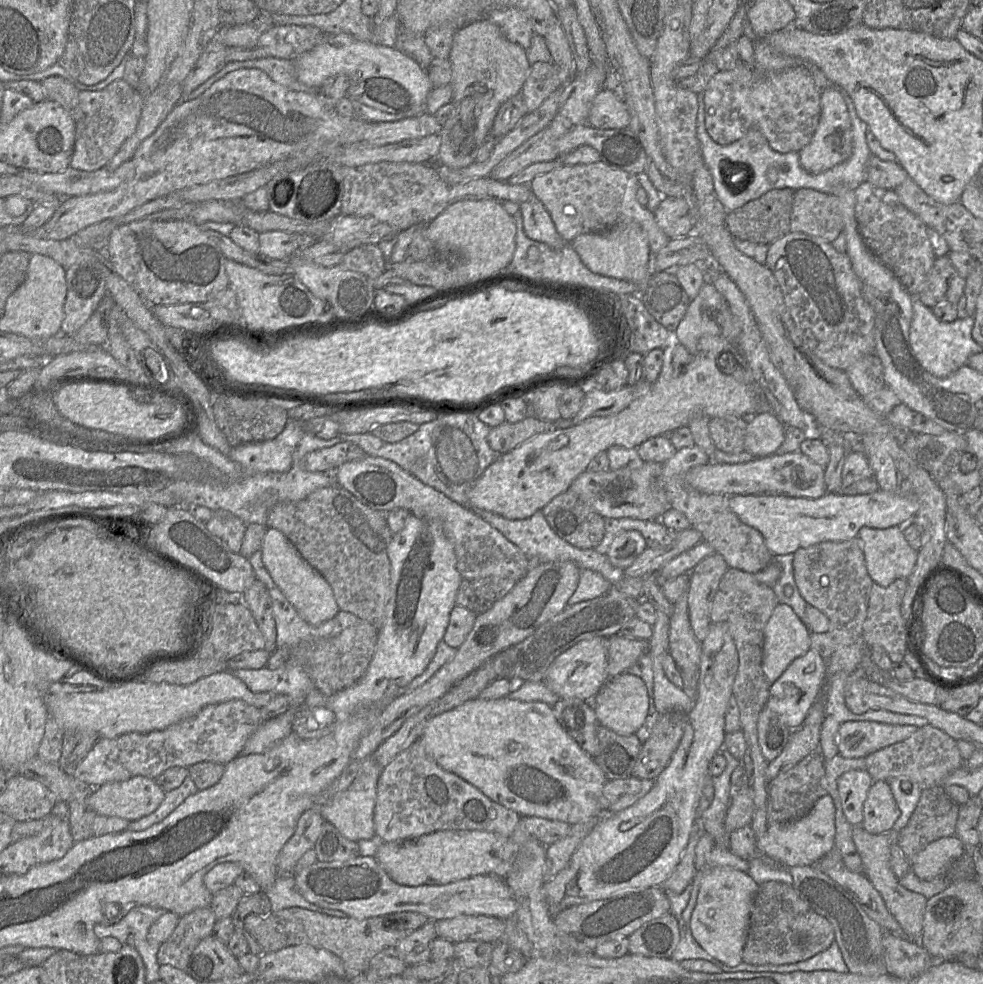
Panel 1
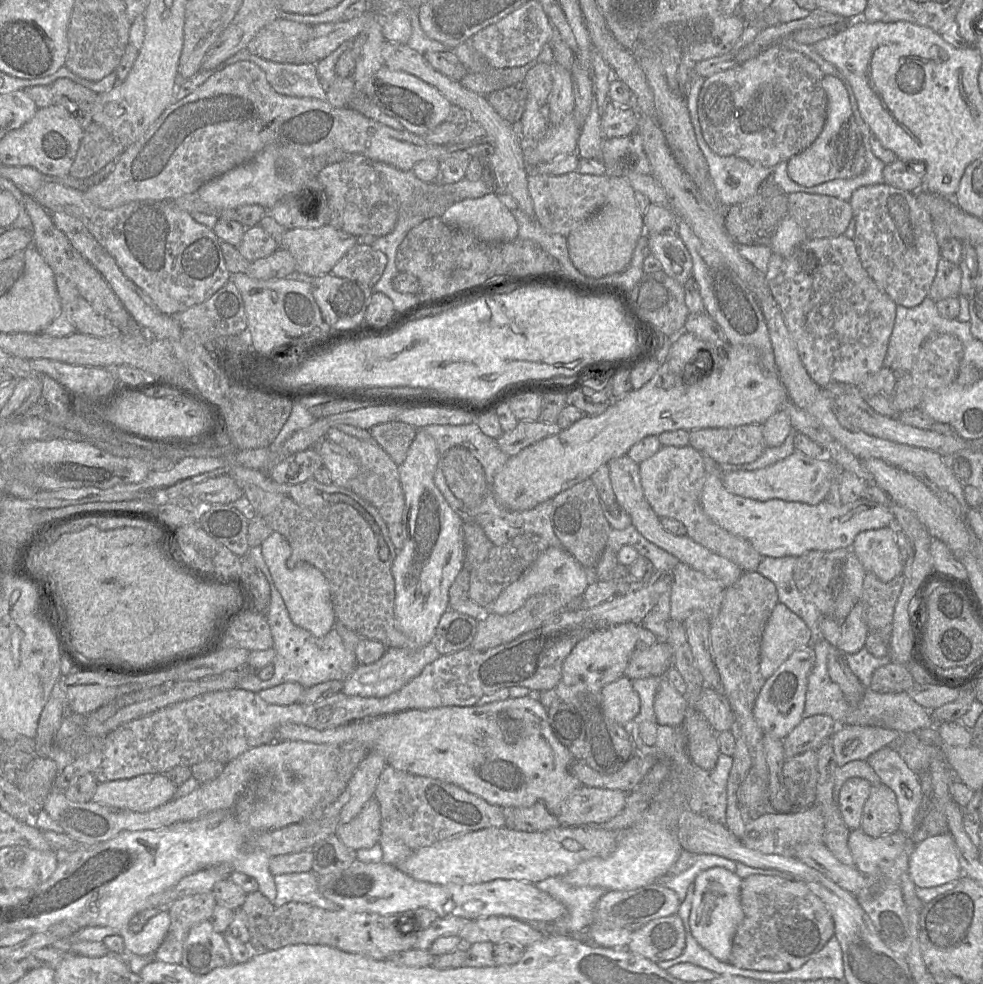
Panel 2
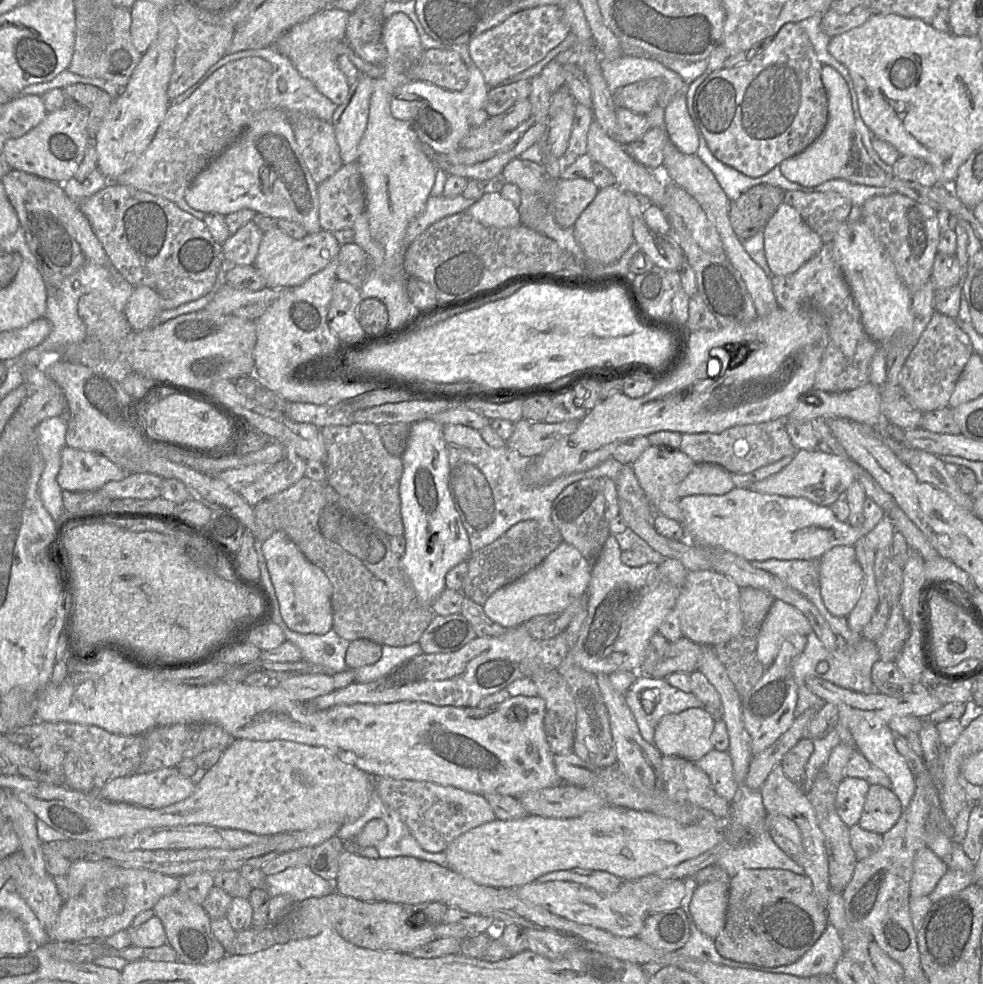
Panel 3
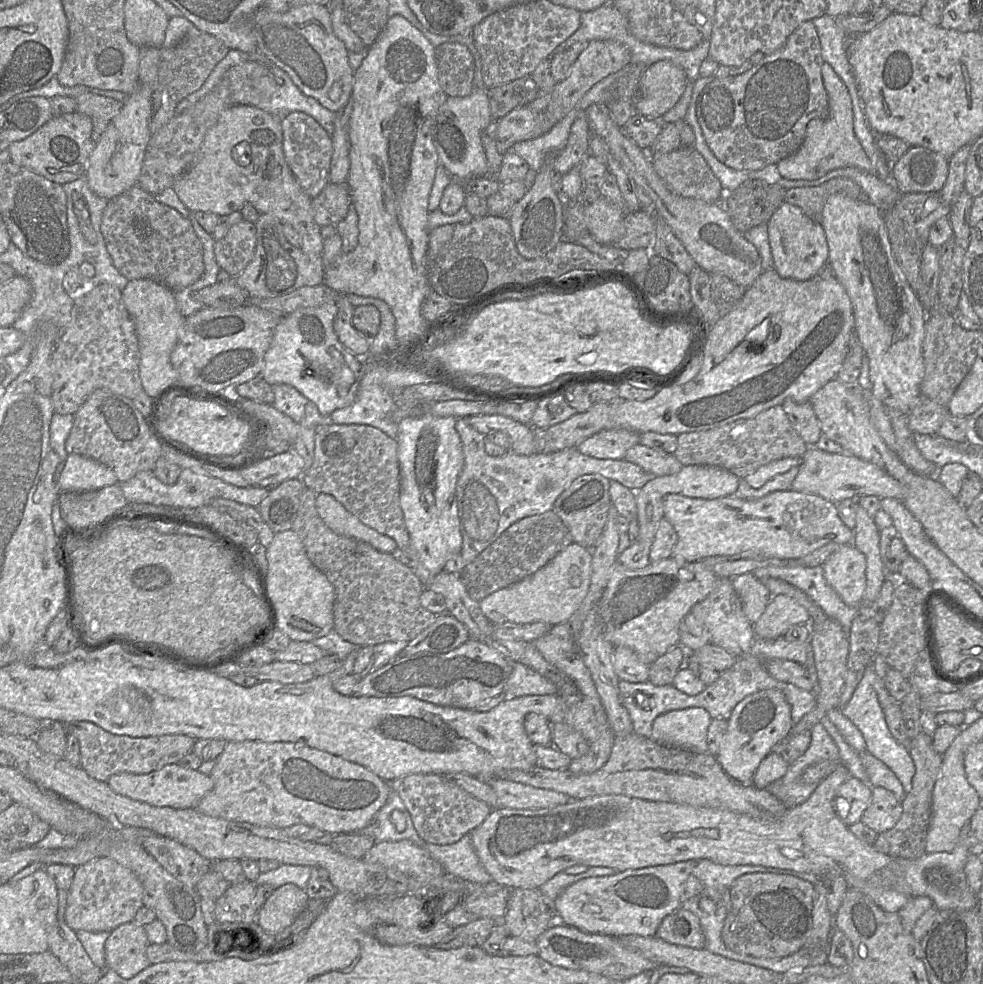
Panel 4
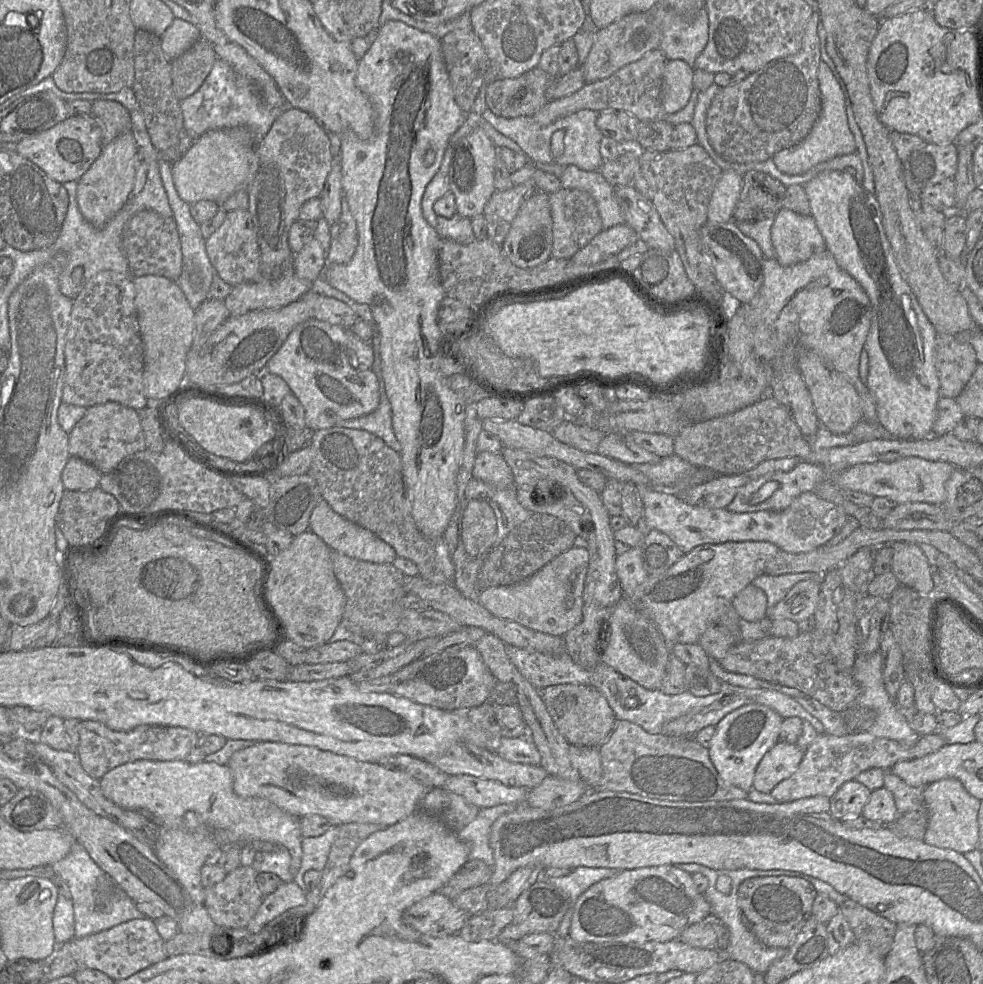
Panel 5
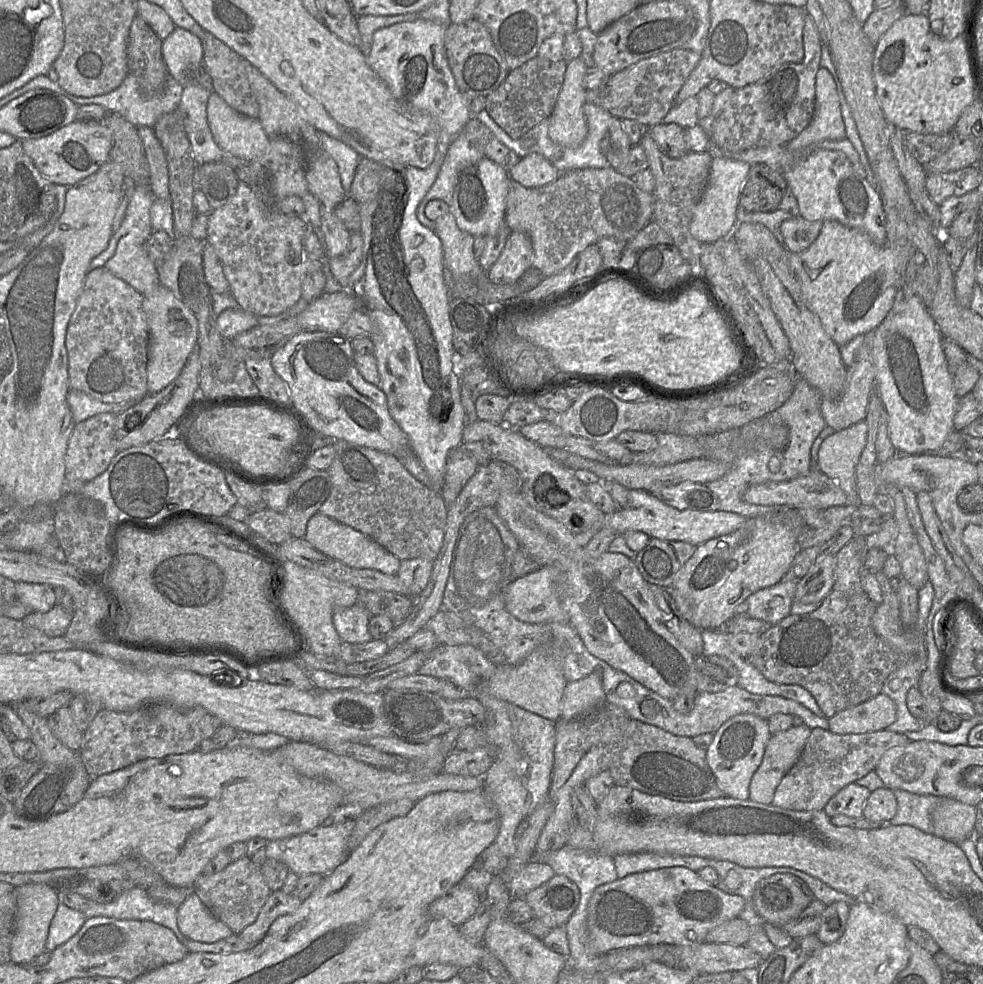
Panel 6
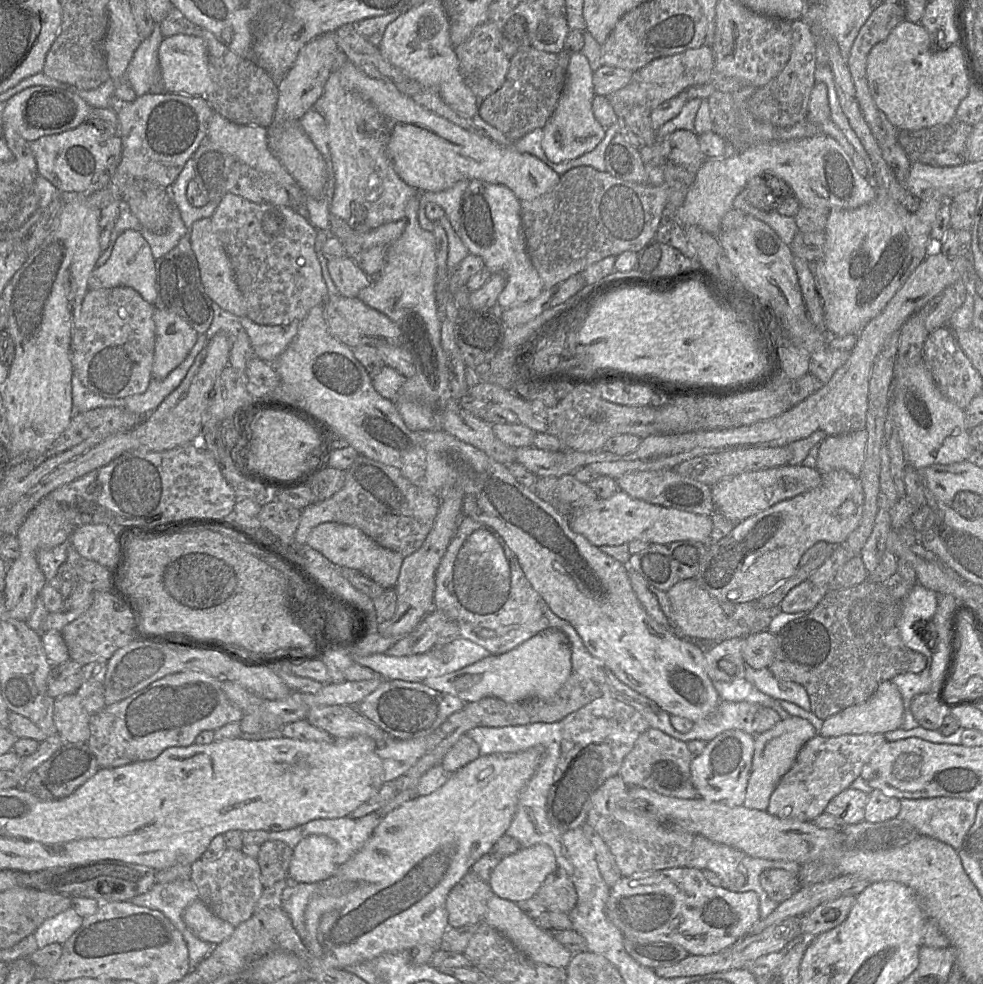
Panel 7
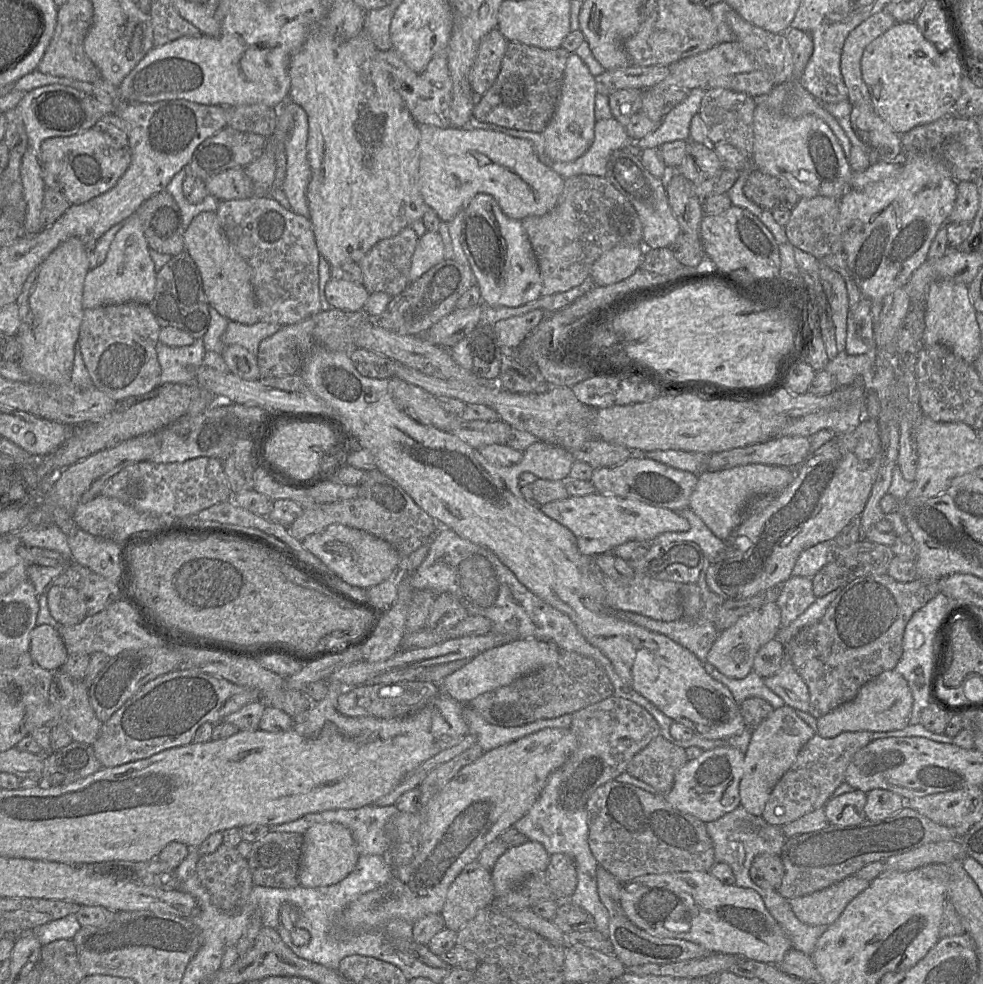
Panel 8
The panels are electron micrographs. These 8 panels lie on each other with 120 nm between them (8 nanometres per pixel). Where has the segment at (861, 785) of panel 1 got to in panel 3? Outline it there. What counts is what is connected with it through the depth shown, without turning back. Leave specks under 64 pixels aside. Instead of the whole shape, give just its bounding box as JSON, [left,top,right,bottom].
[835,777,870,827]

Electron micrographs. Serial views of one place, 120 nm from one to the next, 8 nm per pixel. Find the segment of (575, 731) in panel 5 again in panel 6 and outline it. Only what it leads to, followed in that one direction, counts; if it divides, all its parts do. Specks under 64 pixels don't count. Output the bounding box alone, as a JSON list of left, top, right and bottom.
[561,670,606,720]

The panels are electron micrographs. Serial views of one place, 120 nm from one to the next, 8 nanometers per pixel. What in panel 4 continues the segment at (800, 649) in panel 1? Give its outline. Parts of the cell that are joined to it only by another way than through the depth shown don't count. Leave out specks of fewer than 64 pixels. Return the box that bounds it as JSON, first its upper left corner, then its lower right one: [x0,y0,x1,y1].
[754,595,810,640]

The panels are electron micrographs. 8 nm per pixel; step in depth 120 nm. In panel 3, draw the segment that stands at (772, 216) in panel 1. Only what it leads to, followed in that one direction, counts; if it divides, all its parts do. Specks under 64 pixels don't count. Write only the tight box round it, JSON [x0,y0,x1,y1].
[729,184,785,241]

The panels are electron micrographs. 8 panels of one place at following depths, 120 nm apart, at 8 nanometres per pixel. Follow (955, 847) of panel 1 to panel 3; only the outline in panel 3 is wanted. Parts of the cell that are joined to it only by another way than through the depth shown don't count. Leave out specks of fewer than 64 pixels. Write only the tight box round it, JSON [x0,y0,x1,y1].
[910,845,948,897]

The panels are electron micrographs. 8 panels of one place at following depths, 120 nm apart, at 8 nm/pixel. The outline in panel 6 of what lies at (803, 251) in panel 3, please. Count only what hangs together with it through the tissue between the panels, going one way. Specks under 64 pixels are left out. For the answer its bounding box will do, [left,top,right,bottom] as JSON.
[780,216,822,253]

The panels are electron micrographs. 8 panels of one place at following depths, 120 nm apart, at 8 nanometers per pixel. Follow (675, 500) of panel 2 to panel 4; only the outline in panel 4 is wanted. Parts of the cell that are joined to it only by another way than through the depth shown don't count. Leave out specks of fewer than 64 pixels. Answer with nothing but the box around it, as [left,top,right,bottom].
[624,443,683,477]

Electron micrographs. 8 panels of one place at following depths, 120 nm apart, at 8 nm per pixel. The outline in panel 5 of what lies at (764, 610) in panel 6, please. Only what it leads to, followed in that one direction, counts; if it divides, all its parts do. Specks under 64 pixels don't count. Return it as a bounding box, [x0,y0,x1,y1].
[753,573,825,617]

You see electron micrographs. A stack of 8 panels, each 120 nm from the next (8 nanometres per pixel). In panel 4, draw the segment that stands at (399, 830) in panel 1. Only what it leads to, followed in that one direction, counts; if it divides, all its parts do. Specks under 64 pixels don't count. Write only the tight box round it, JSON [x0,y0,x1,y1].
[390,774,492,844]

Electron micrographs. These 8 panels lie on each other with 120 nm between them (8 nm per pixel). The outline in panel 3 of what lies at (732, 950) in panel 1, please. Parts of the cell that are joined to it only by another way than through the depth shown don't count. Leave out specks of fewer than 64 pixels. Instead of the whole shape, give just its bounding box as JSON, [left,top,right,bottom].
[690,881,728,939]

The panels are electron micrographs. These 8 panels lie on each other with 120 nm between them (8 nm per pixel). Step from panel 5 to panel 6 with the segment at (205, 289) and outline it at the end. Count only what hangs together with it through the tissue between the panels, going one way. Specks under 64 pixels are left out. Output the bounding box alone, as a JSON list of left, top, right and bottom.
[137,127,169,199]

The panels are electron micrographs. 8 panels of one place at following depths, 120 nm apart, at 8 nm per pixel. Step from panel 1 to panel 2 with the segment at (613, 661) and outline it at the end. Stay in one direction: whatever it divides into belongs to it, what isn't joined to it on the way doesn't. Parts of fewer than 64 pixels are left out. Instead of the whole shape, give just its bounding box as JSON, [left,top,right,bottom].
[624,641,672,680]

